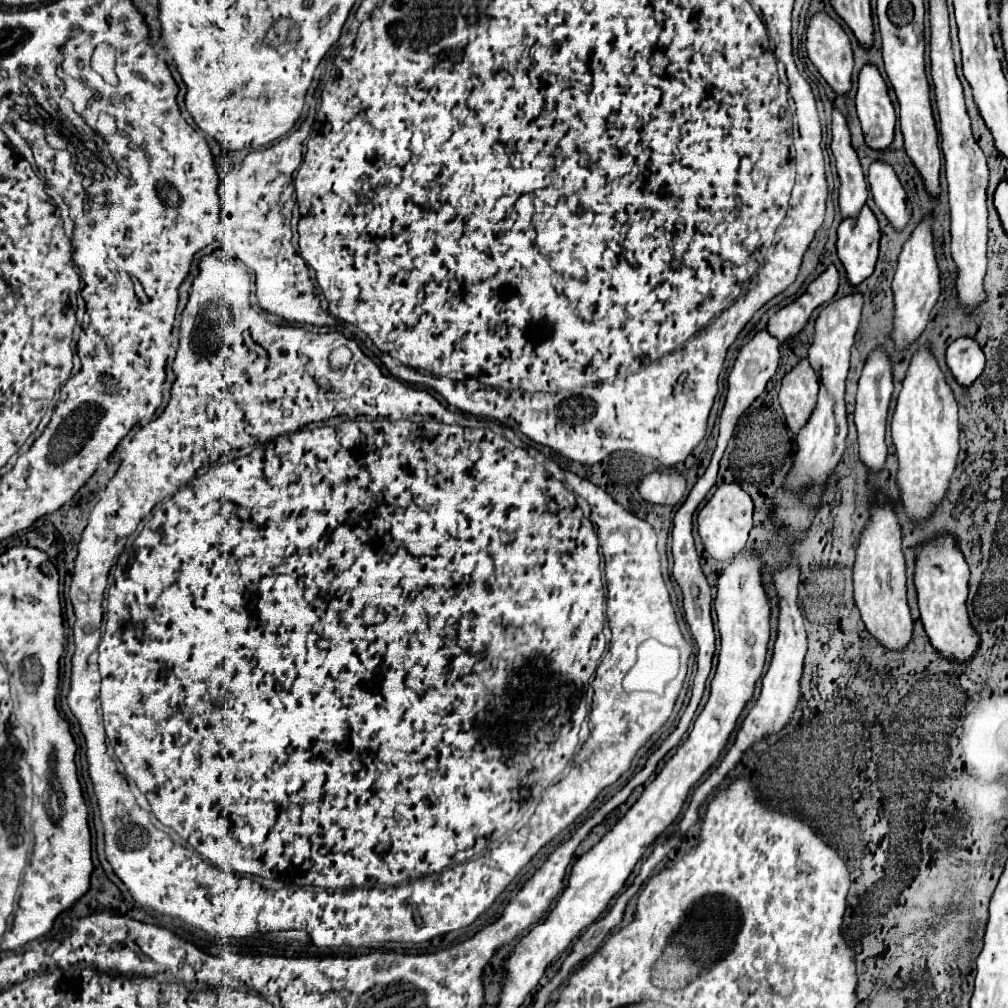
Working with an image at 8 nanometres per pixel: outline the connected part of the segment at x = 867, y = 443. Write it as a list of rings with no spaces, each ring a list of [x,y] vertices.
[[[877,349],[869,355],[863,375],[859,379],[859,391],[857,391],[857,407],[855,407],[855,425],[859,435],[859,459],[861,463],[871,471],[879,473],[887,459],[887,445],[885,445],[885,421],[887,421],[887,407],[893,393],[893,375],[891,375],[891,363],[887,355]]]

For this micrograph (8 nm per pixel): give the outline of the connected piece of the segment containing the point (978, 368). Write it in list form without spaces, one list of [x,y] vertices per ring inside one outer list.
[[[961,337],[947,349],[947,367],[961,387],[971,387],[985,369],[985,355],[971,337]]]

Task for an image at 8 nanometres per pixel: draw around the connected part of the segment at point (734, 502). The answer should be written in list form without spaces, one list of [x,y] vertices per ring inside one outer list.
[[[737,483],[721,485],[707,501],[707,505],[699,511],[699,517],[697,517],[697,531],[705,551],[717,561],[727,561],[733,555],[737,555],[747,543],[747,537],[751,531],[751,517],[753,517],[751,497]]]

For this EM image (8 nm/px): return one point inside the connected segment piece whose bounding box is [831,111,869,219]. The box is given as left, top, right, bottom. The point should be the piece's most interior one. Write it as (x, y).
(853, 193)

